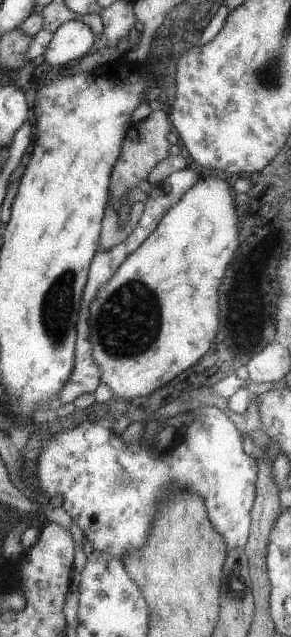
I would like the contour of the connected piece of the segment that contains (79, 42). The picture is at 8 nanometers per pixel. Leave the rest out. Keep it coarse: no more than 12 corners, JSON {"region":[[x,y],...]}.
{"region":[[66,21],[43,53],[48,67],[74,64],[94,45],[94,31]]}

